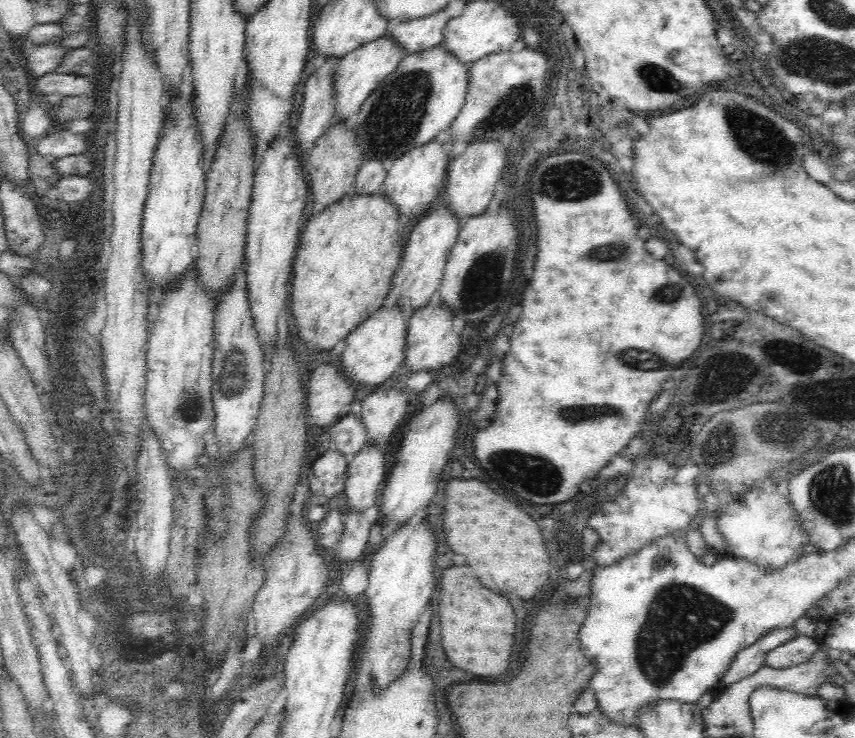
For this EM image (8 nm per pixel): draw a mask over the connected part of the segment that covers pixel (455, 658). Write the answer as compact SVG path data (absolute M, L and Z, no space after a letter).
M450 566L442 572L438 596L440 644L452 666L472 674L498 676L510 664L506 654L514 644L514 610L504 596L492 594L468 572L468 566Z

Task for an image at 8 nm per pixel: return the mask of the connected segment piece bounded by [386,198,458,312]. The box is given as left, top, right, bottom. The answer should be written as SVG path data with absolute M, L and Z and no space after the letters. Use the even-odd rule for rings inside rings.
M441 198L426 215L411 225L404 242L400 268L392 277L386 303L395 303L404 312L416 312L437 296L445 264L457 237L457 224L458 220L448 213Z

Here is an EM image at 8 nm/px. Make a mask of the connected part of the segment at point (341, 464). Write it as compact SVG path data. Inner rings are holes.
M332 448L318 456L308 479L309 492L322 502L334 497L344 488L347 466L348 460Z

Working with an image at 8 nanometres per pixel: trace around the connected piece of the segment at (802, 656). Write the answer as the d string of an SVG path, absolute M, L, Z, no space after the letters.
M796 636L794 640L771 650L763 664L778 669L806 664L819 648L819 645L815 637Z

